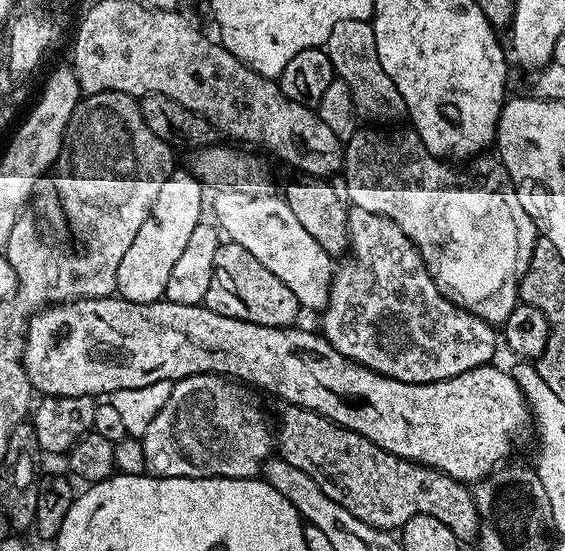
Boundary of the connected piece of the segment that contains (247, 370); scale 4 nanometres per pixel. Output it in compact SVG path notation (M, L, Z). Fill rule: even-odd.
M119 295L103 297L102 299L82 299L81 301L62 301L53 303L46 309L41 309L31 319L28 320L28 333L24 337L24 370L30 379L33 390L44 397L95 397L101 395L111 395L123 389L133 389L134 387L150 387L150 383L162 383L163 381L178 382L184 377L192 377L195 373L214 373L223 375L229 379L235 379L245 386L253 387L257 385L260 389L265 389L268 393L273 393L276 397L281 397L281 402L298 405L301 409L309 409L318 415L322 415L327 421L332 421L335 425L340 425L344 429L354 431L370 443L390 451L407 461L416 461L419 465L428 465L431 469L442 471L450 475L455 481L465 483L475 483L484 480L489 473L497 468L499 461L507 462L508 456L512 453L512 440L516 437L519 429L529 428L530 410L528 401L524 397L524 392L518 387L515 376L504 369L499 369L496 363L479 365L476 369L466 371L462 375L454 375L450 379L441 381L431 381L430 383L406 383L398 379L384 377L380 373L375 373L373 369L367 369L365 365L359 365L356 361L351 361L349 357L343 357L330 342L319 332L311 333L308 329L301 327L289 327L279 329L278 327L266 327L258 323L250 323L242 319L234 319L226 315L218 315L218 311L210 311L208 306L201 303L199 305L183 305L174 303L167 299L161 299L152 303L132 303L124 301Z

